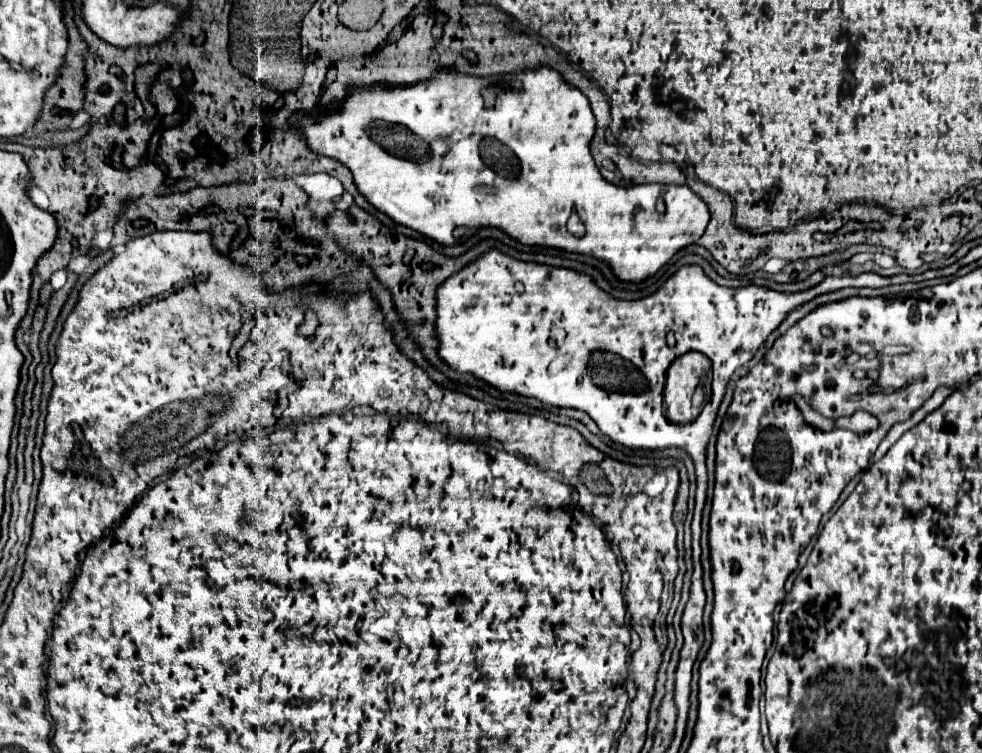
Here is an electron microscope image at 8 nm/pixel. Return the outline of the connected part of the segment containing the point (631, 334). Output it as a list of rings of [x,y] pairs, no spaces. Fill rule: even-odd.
[[[493,247],[487,253],[479,255],[475,261],[471,261],[469,265],[465,265],[463,269],[455,271],[437,287],[435,291],[435,301],[437,301],[435,329],[439,341],[437,355],[453,371],[461,375],[475,375],[503,393],[519,393],[523,397],[533,397],[547,405],[573,407],[585,411],[599,425],[601,433],[605,433],[615,443],[621,443],[625,447],[631,449],[679,447],[687,451],[697,471],[697,497],[695,497],[695,513],[693,513],[691,527],[699,527],[699,535],[701,535],[701,513],[707,499],[705,449],[709,443],[709,435],[713,429],[719,403],[725,395],[725,385],[733,375],[733,371],[751,359],[751,355],[759,349],[759,345],[767,339],[767,335],[787,317],[791,309],[821,293],[835,291],[841,287],[885,287],[893,283],[923,281],[929,277],[943,277],[943,275],[949,275],[949,267],[931,269],[921,275],[893,275],[893,277],[881,277],[877,273],[861,273],[855,277],[825,277],[819,285],[811,289],[797,291],[797,293],[779,293],[755,285],[743,289],[729,289],[729,287],[721,289],[721,285],[713,283],[699,265],[685,265],[675,275],[671,275],[653,295],[637,301],[623,301],[611,297],[585,273],[579,273],[575,269],[565,269],[565,267],[519,261]],[[515,281],[521,281],[525,285],[523,295],[515,295],[513,291]],[[591,349],[611,349],[613,353],[603,351],[603,357],[599,357],[595,355],[597,351],[591,353]],[[687,351],[701,351],[711,359],[715,367],[715,399],[711,399],[703,407],[701,415],[695,421],[685,425],[675,425],[661,411],[663,383],[665,383],[667,367],[673,363],[673,359],[677,359]],[[635,367],[643,375],[643,381],[635,381]],[[631,381],[633,381],[633,391],[607,391],[607,389],[631,389]]]

